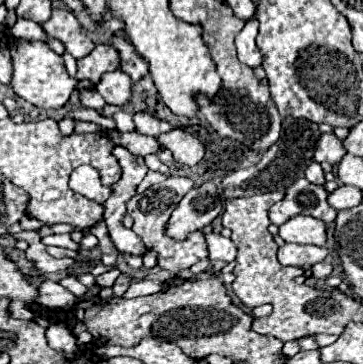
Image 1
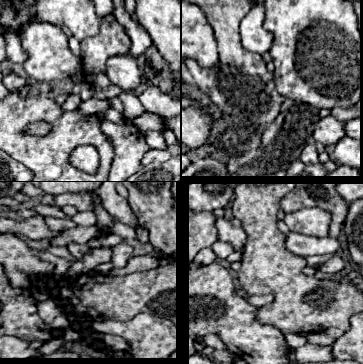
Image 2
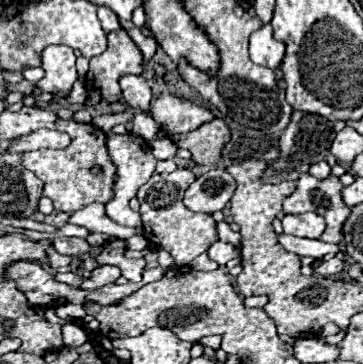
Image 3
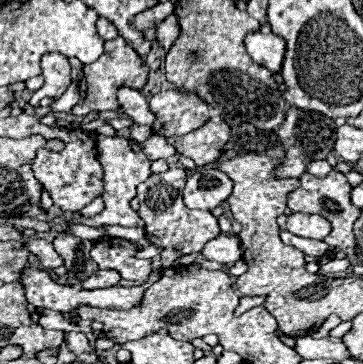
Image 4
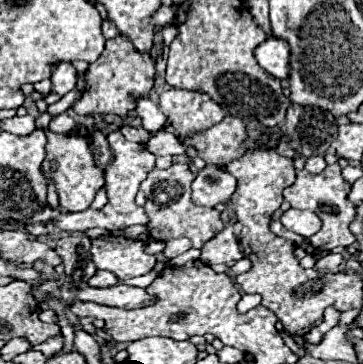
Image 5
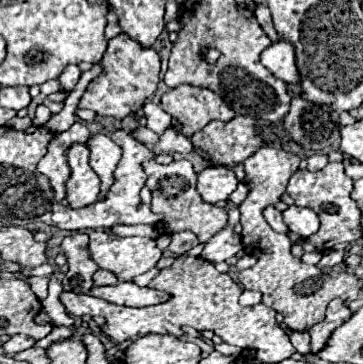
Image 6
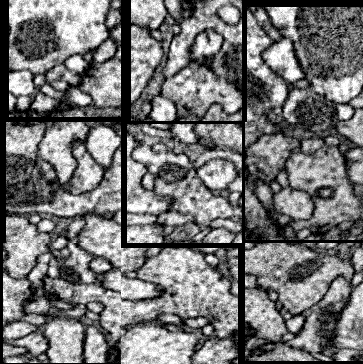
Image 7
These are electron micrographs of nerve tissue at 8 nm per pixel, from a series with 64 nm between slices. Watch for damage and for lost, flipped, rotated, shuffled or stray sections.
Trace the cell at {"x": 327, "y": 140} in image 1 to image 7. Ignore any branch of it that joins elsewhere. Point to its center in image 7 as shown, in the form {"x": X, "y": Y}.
{"x": 359, "y": 124}

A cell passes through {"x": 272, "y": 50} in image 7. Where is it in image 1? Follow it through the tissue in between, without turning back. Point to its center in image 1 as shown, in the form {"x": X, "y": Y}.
{"x": 249, "y": 55}

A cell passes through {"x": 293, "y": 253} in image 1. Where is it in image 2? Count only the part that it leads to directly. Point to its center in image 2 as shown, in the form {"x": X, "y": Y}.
{"x": 298, "y": 244}

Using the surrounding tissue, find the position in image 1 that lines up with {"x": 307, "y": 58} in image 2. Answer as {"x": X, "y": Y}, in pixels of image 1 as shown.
{"x": 305, "y": 70}

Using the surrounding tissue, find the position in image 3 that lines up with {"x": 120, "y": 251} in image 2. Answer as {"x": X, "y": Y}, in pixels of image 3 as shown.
{"x": 128, "y": 268}

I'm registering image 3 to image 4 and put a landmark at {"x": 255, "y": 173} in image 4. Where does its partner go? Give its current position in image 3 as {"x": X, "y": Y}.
{"x": 260, "y": 172}

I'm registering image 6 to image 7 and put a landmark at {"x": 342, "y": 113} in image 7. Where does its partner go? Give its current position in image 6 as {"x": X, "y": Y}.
{"x": 347, "y": 118}

